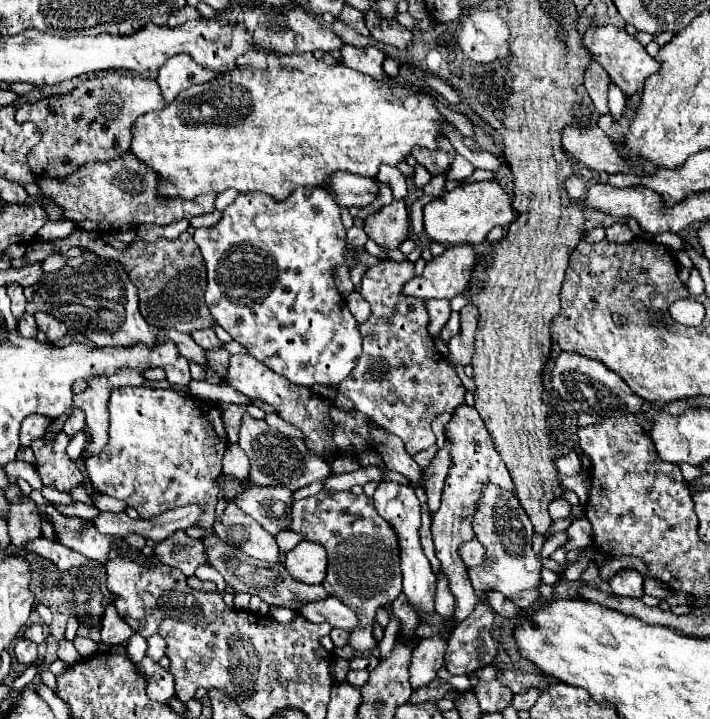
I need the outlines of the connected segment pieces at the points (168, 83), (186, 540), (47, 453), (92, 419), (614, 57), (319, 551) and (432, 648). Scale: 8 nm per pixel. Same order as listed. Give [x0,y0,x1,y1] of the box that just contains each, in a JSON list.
[[156,54,220,106],[154,530,206,578],[32,432,84,492],[74,370,172,460],[584,26,660,96],[284,540,326,584],[410,636,446,690]]

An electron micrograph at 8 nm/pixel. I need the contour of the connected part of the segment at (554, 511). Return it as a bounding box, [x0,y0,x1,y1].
[548,500,570,520]

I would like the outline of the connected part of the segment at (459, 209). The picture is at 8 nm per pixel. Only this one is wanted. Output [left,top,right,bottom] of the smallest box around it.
[424,180,518,244]

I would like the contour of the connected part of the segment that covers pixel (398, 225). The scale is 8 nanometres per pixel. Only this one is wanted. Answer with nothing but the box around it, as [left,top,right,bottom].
[364,200,410,250]

